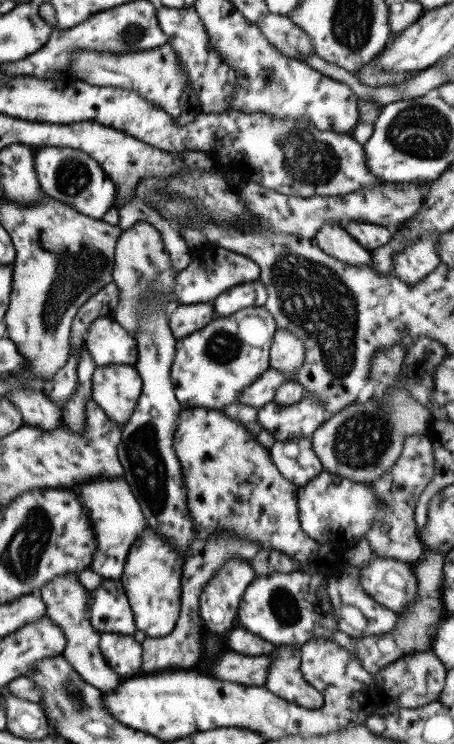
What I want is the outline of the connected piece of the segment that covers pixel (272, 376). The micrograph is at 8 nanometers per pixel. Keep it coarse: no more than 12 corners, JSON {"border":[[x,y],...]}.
{"border":[[266,369],[242,389],[236,402],[262,408],[286,382],[278,370]]}

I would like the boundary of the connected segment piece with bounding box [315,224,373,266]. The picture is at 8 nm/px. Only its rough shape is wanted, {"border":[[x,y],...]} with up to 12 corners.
{"border":[[320,227],[315,242],[348,265],[371,263],[365,249],[345,228]]}

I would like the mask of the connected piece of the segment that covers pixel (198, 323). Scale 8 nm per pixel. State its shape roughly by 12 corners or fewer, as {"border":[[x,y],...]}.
{"border":[[212,302],[178,304],[168,313],[177,338],[215,318]]}

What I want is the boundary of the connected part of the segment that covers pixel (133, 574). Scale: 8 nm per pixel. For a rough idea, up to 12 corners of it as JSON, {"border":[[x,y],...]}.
{"border":[[146,526],[120,580],[136,628],[174,630],[184,563]]}

